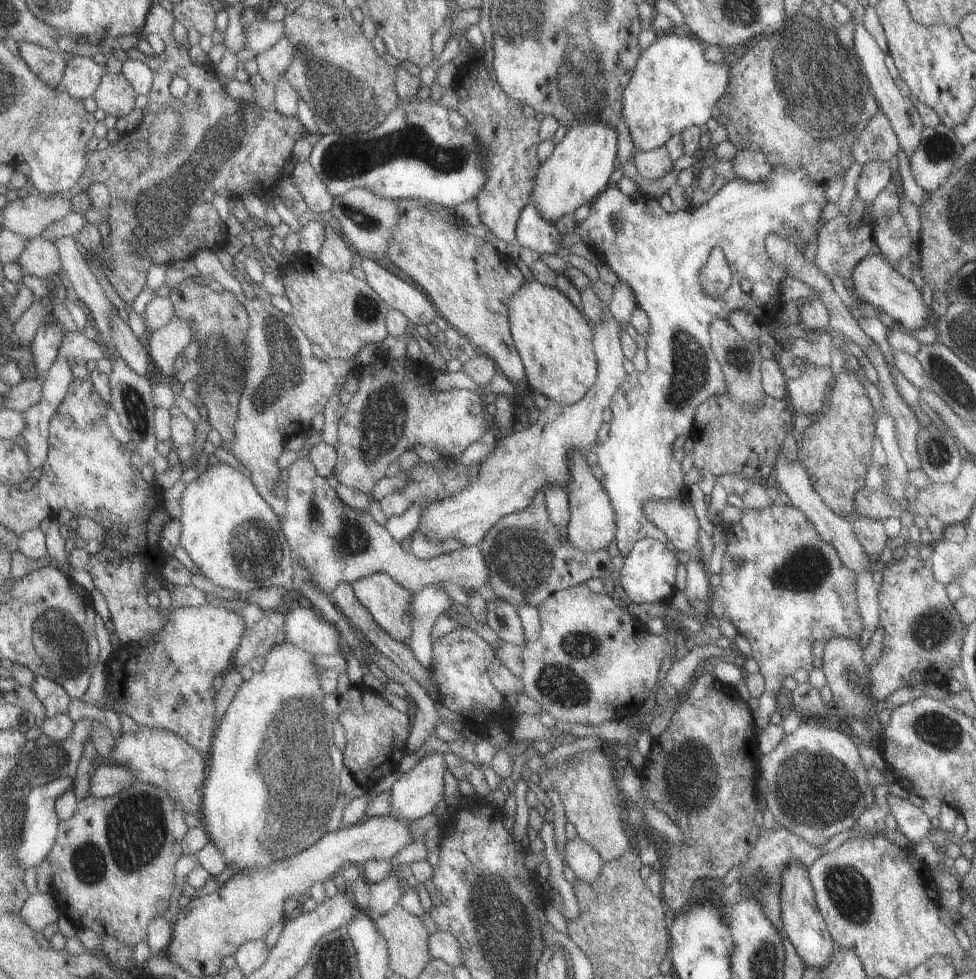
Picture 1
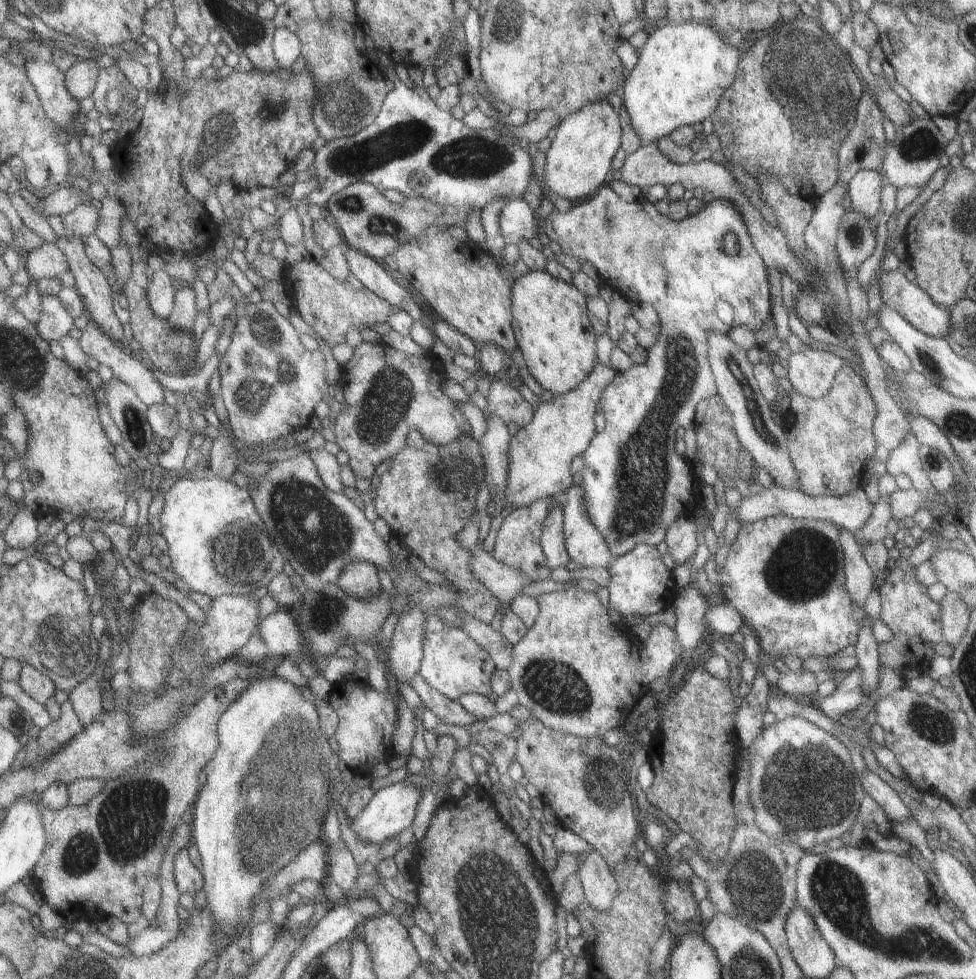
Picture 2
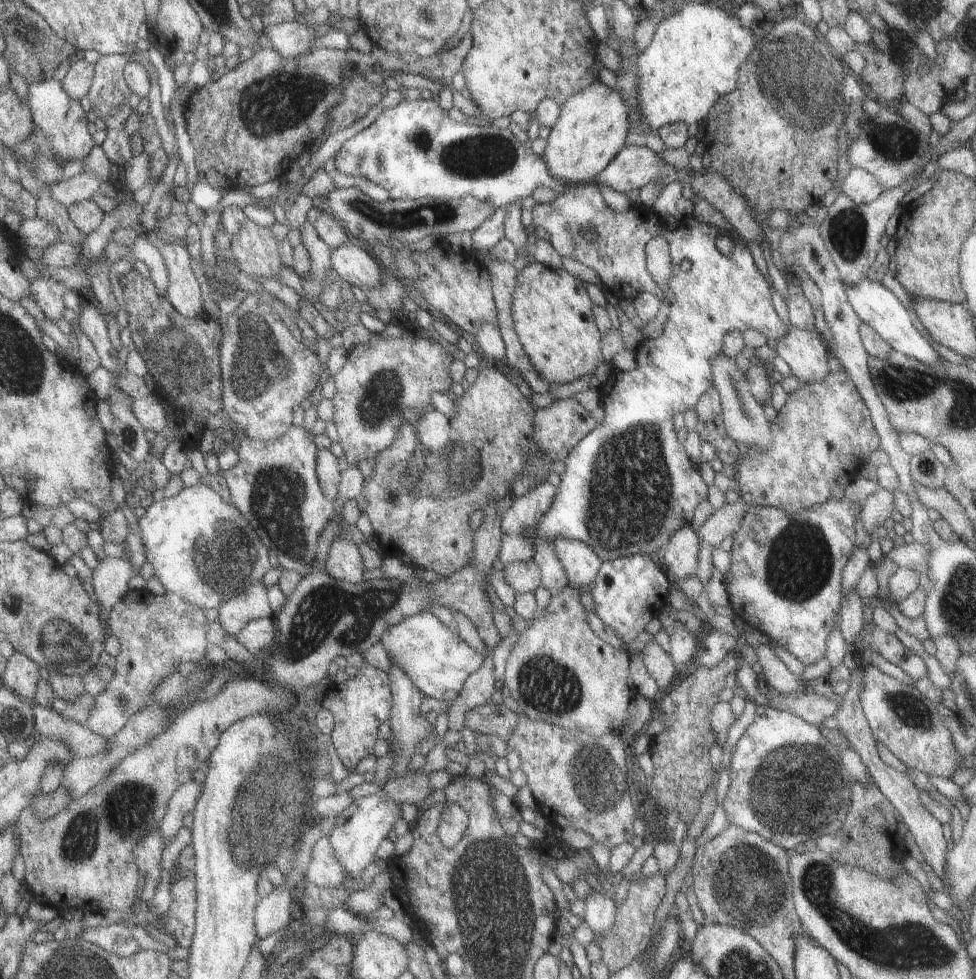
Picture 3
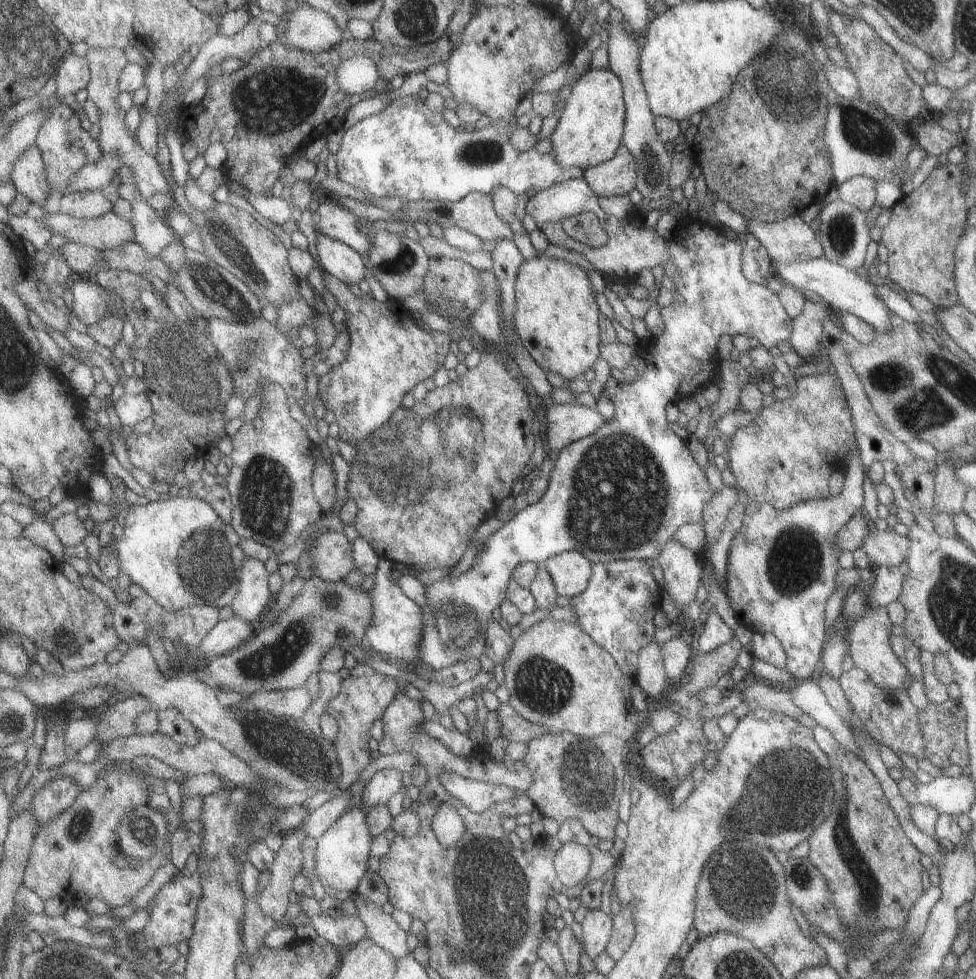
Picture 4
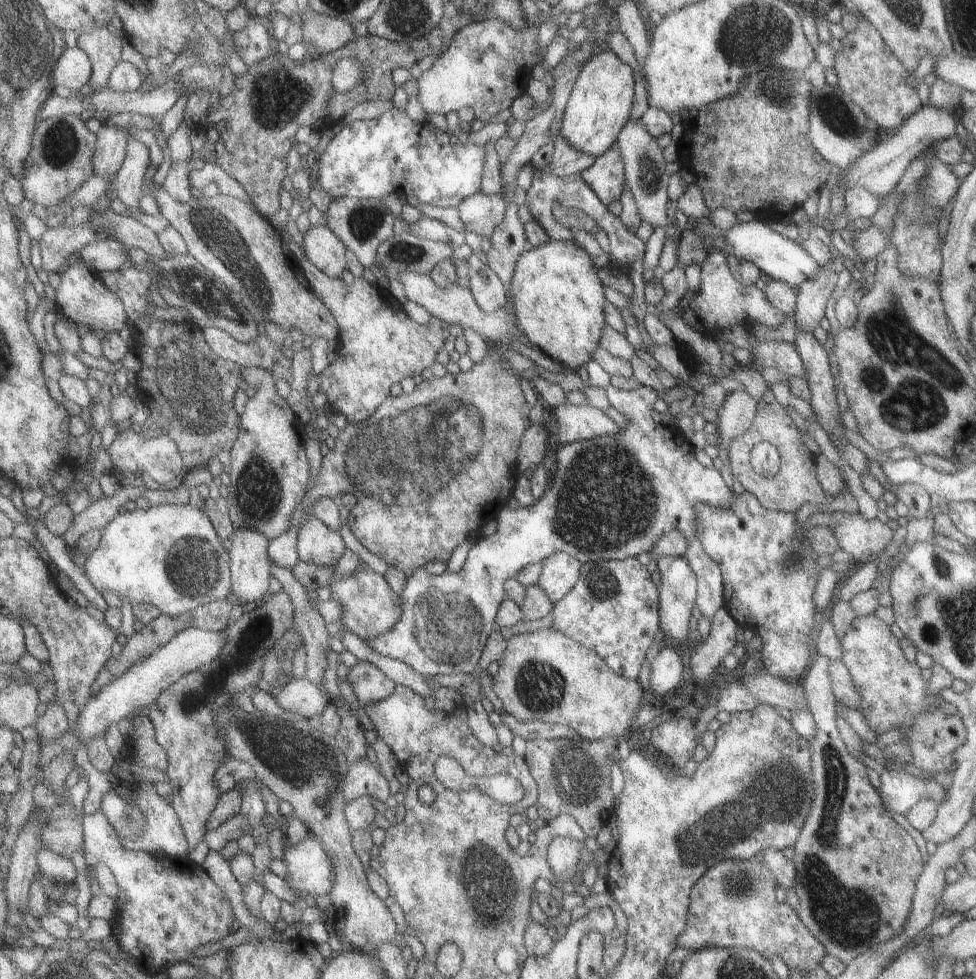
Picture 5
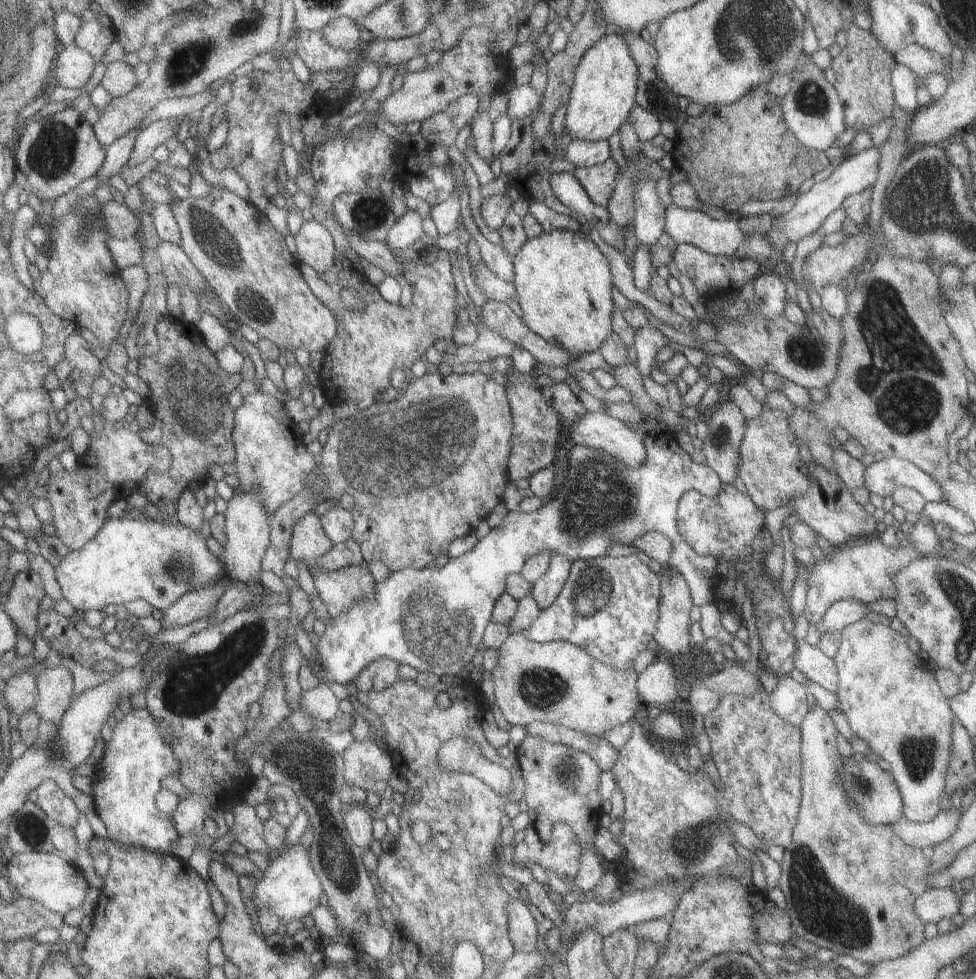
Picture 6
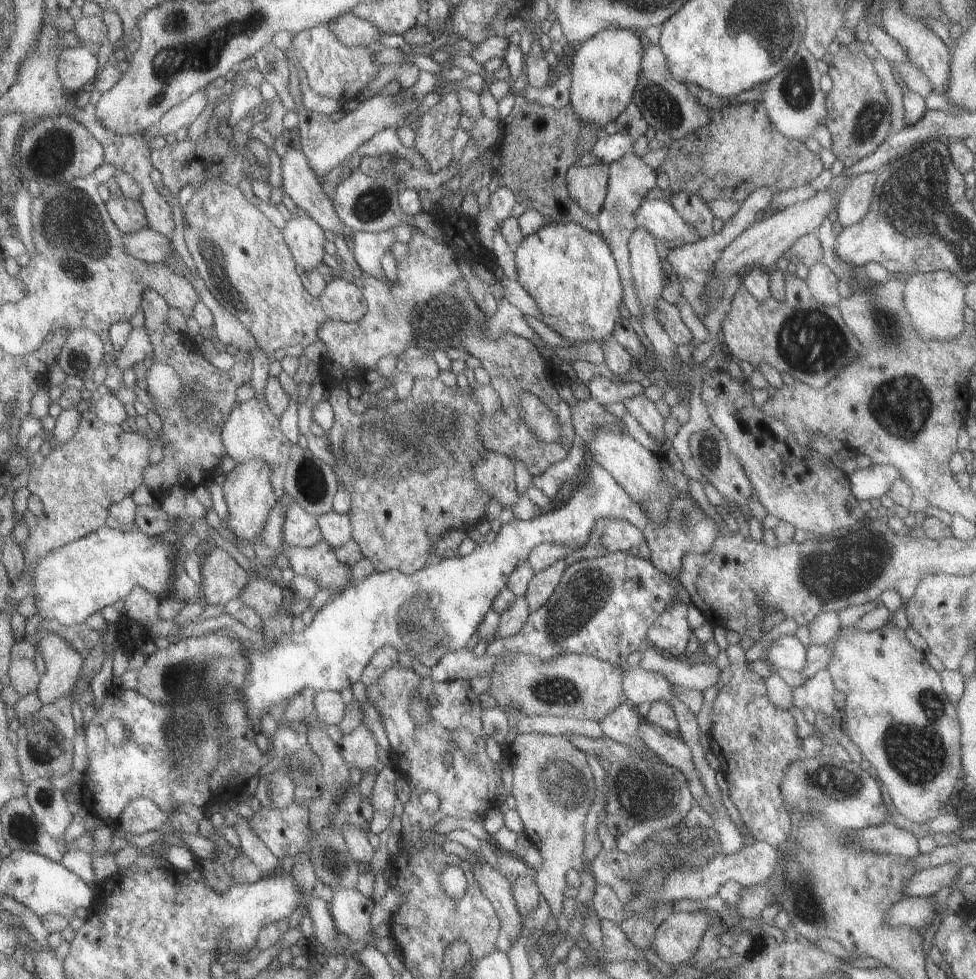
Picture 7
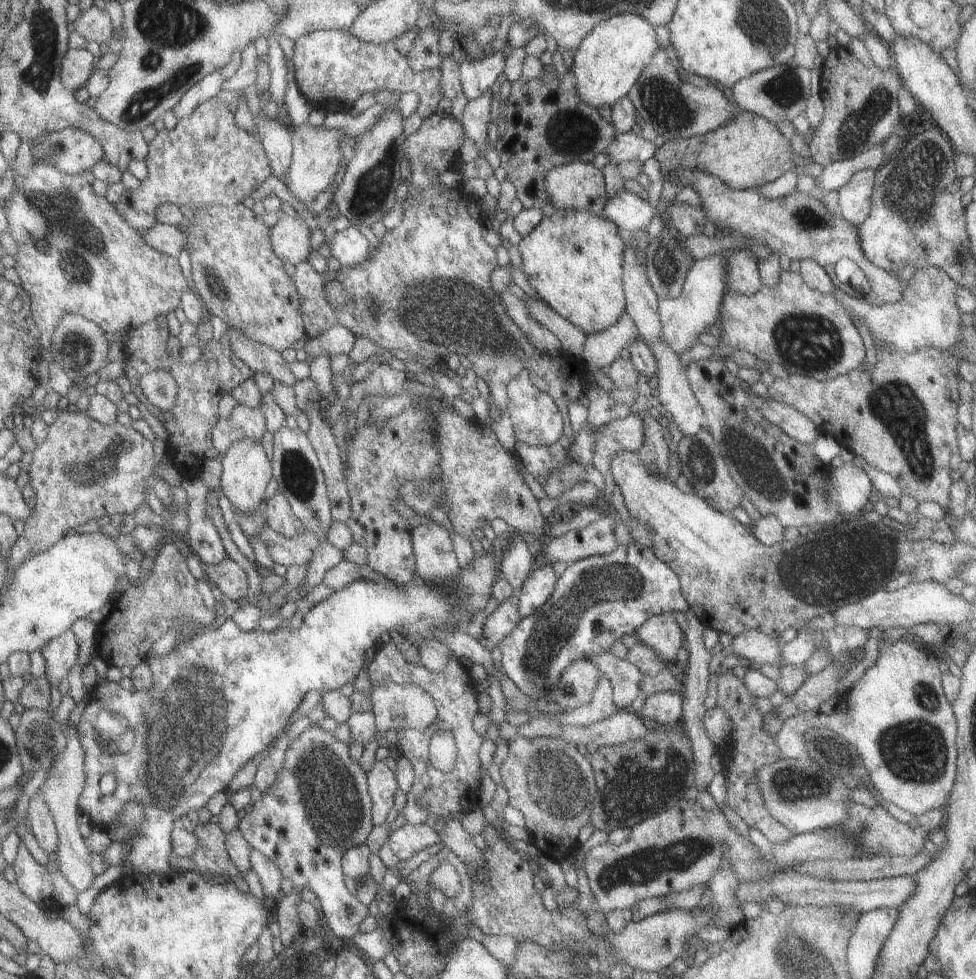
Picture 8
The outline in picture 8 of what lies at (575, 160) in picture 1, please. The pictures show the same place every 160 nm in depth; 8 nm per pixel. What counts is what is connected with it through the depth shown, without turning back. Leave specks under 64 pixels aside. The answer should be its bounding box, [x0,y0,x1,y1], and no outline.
[569,12,657,108]

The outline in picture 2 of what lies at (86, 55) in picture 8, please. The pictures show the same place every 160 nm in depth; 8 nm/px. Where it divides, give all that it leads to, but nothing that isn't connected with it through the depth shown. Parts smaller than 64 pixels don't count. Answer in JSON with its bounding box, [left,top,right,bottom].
[66,59,100,100]

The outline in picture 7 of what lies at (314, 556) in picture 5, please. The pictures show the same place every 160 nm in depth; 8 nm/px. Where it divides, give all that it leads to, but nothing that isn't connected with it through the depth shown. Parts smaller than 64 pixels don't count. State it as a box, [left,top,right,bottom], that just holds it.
[284,499,324,547]

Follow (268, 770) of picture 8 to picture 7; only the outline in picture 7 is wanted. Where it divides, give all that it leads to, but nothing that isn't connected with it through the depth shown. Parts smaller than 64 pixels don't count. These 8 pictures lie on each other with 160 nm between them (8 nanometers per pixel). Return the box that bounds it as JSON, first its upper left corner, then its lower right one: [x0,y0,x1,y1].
[255,768,295,809]

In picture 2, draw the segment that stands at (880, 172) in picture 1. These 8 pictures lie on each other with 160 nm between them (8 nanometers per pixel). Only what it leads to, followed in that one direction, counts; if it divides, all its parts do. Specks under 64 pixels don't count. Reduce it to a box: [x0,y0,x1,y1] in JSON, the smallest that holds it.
[847,169,882,217]

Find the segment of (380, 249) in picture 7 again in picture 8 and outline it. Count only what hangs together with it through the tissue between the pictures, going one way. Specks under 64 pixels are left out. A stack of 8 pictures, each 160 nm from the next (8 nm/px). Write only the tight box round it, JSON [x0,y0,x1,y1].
[327,224,373,266]

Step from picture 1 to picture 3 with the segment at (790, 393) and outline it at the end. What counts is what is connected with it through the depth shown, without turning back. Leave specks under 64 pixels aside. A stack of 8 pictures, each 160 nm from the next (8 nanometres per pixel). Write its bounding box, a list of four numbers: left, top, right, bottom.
[774,327,829,384]

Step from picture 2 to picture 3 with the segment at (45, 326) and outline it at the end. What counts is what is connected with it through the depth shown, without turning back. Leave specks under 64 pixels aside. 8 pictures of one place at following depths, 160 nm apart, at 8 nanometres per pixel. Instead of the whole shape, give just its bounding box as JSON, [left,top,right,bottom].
[31,277,67,322]

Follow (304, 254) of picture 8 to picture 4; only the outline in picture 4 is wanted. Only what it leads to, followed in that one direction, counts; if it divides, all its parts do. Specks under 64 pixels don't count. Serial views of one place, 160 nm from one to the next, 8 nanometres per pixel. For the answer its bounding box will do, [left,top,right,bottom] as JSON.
[315,234,367,284]

